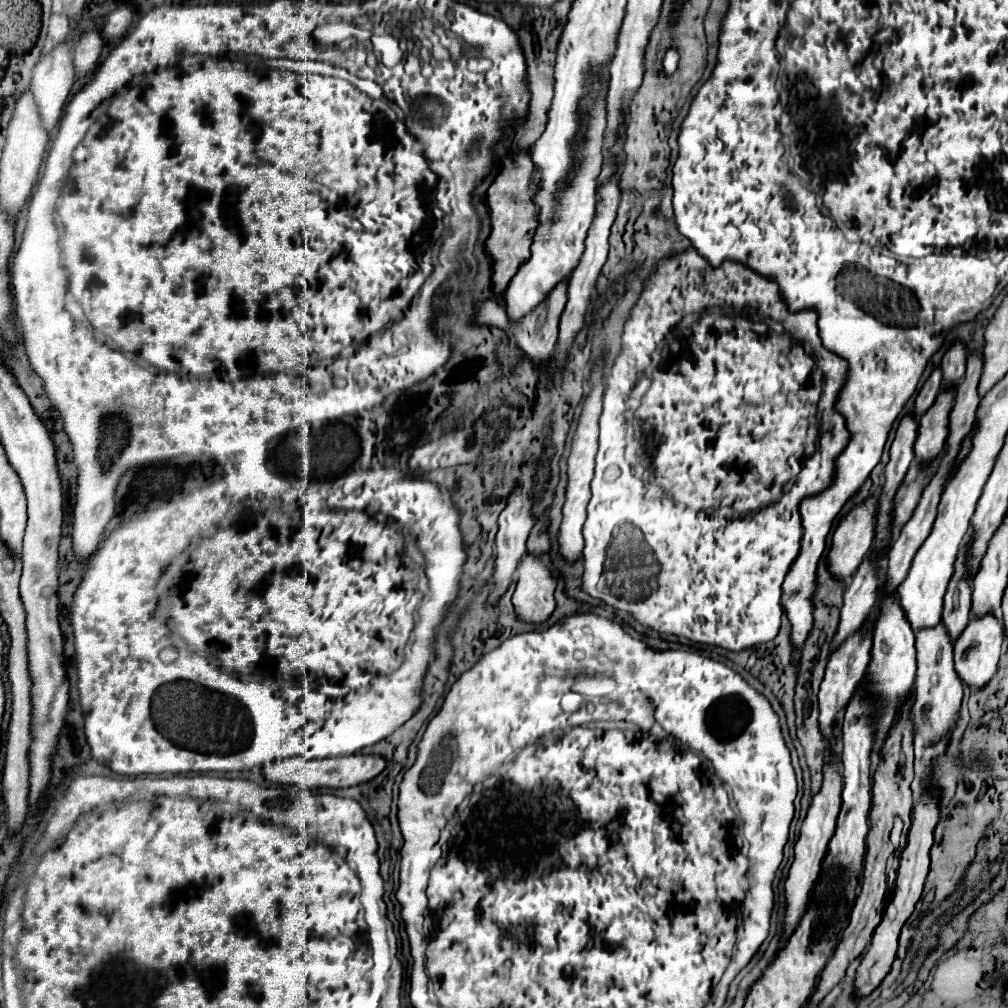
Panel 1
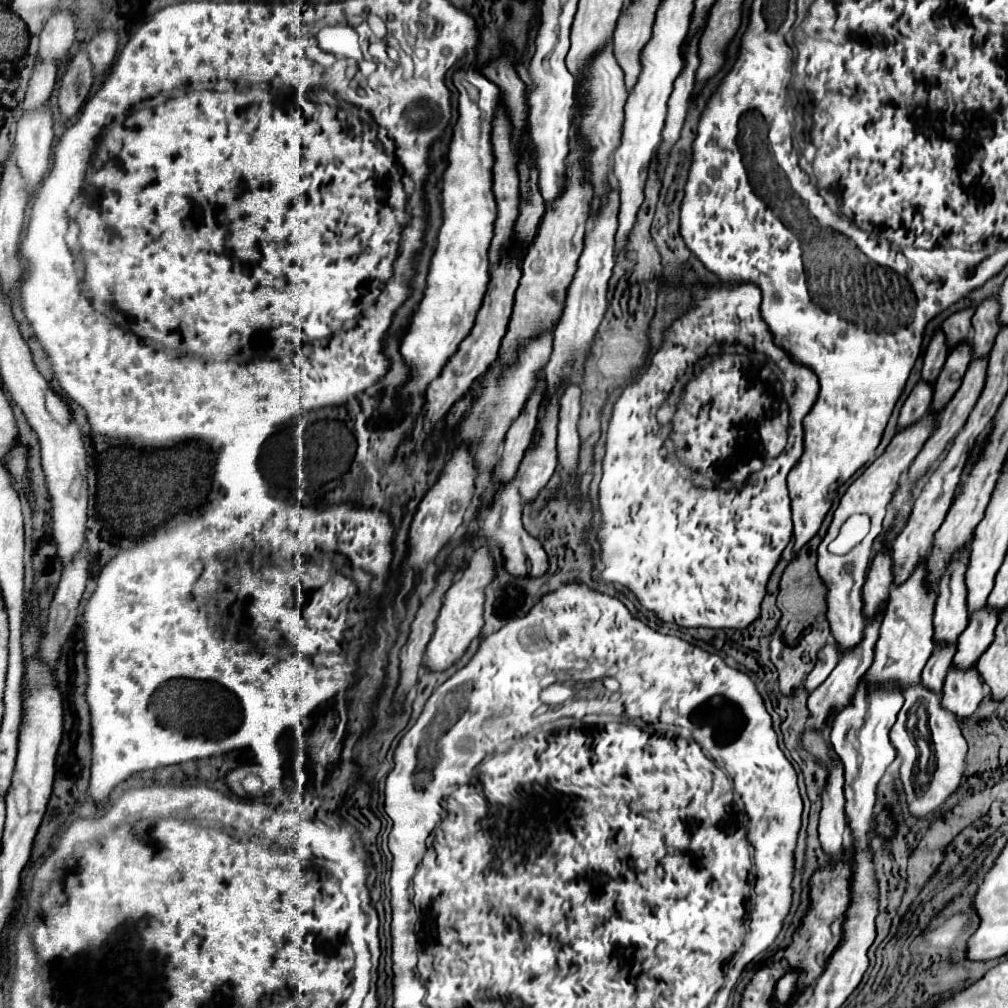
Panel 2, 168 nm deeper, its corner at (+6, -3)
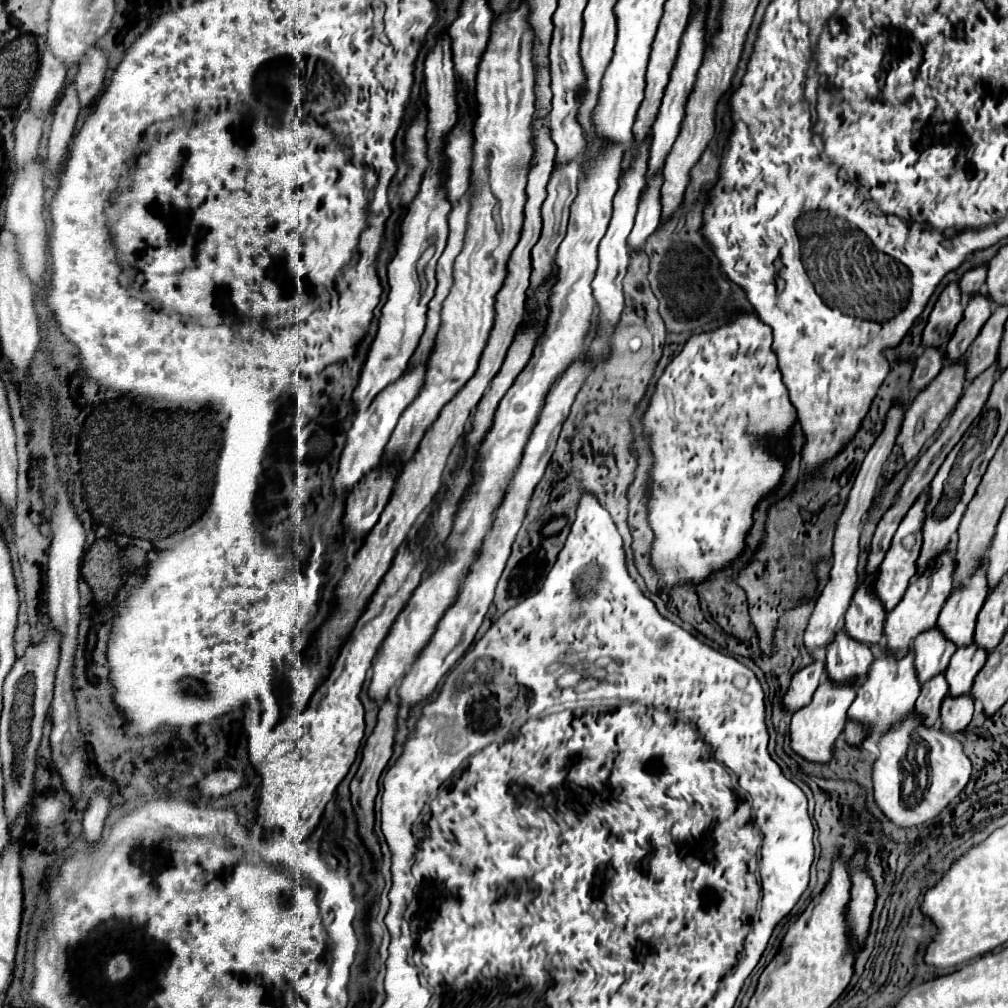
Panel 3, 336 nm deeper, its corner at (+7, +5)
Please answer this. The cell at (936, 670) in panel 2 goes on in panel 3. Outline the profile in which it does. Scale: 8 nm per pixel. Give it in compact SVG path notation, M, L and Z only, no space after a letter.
M936 675L932 681L922 685L920 697L916 701L916 715L922 717L924 727L934 727L938 717L940 717L940 705L942 699L948 693L948 683L944 679L944 675Z

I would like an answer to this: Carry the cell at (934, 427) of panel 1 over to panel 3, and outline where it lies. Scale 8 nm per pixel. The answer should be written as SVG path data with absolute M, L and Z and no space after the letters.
M980 293L968 299L964 317L946 345L946 355L950 357L950 361L966 355L966 349L976 339L976 335L980 333L980 329L984 327L990 315L992 315L992 299L988 299L988 295Z

